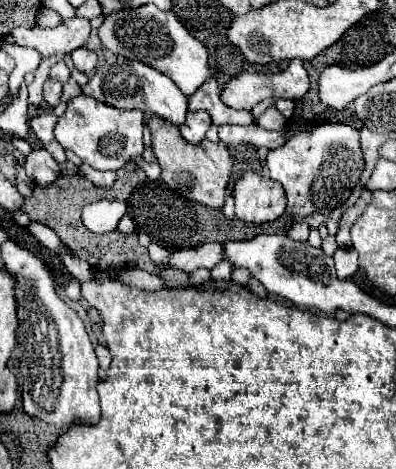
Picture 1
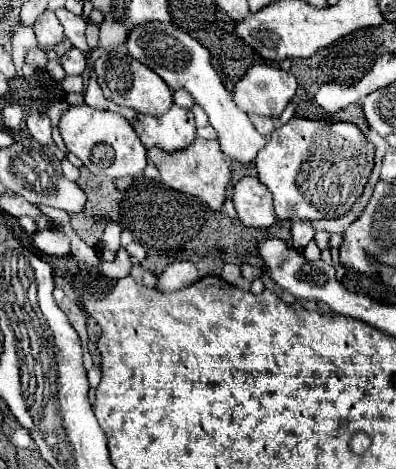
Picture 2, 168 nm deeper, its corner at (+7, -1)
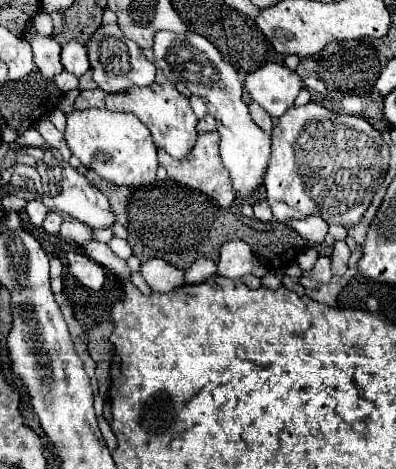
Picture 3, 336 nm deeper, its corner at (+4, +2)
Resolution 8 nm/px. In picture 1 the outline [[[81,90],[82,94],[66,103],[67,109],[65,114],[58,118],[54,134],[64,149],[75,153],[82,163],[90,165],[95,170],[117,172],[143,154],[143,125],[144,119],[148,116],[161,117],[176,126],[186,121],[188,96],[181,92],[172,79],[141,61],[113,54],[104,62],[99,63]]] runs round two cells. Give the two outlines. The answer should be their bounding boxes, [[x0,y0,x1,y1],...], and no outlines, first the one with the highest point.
[[81,54,188,126],[54,94,147,172]]

